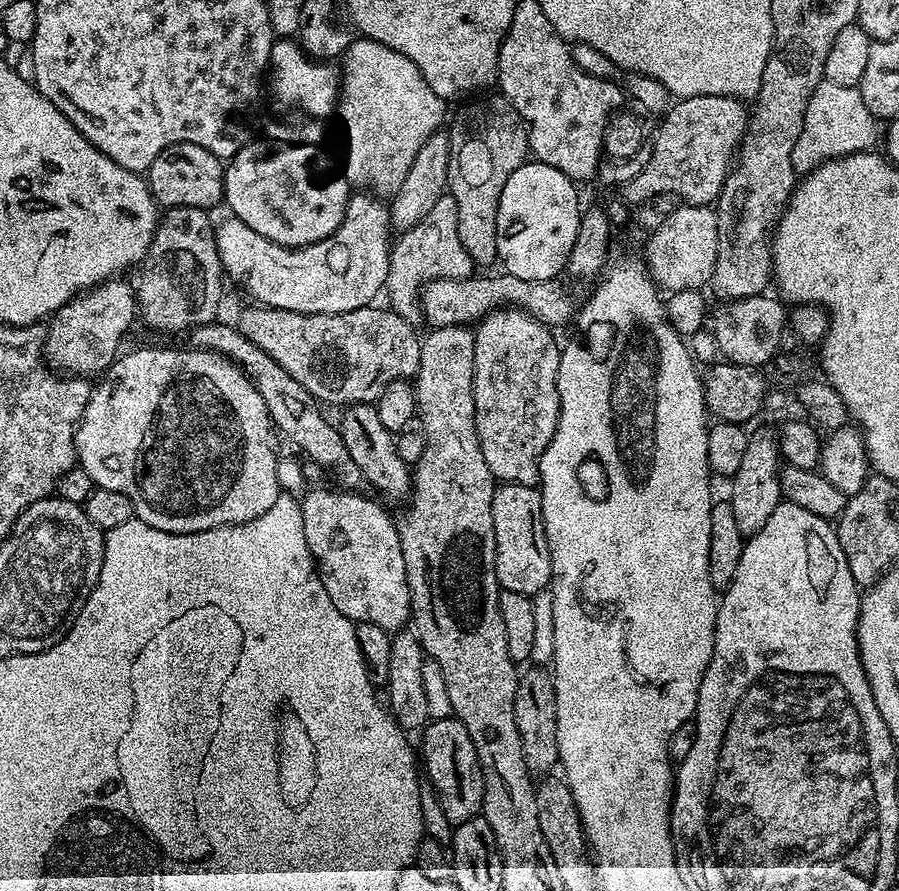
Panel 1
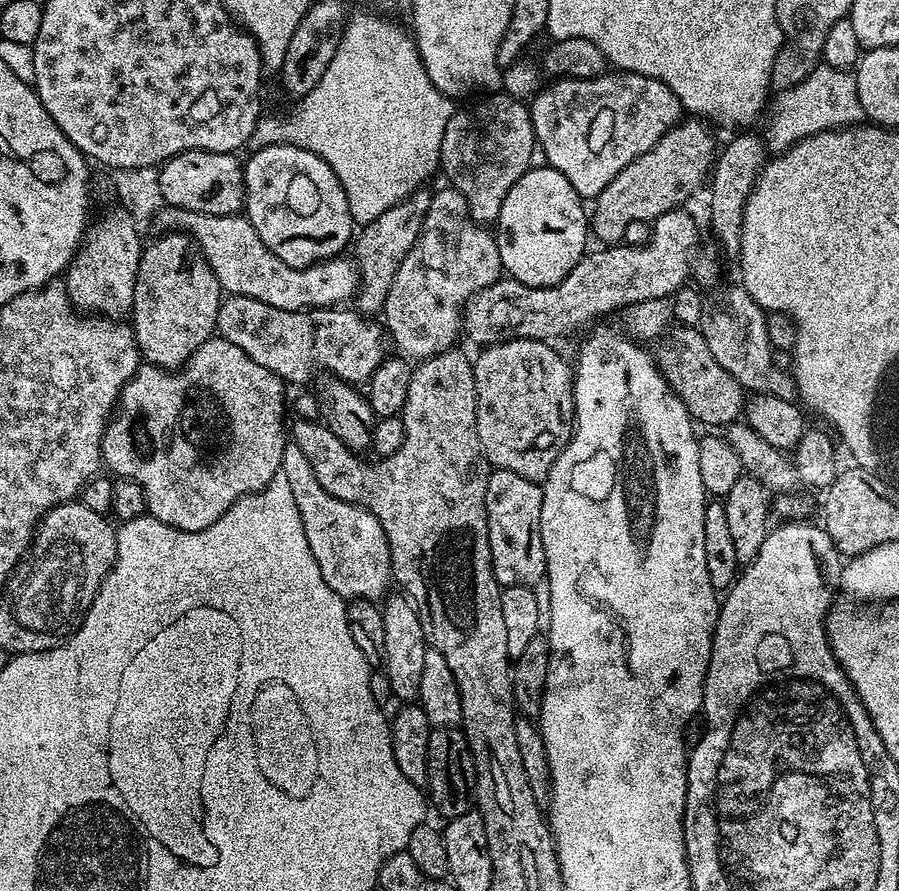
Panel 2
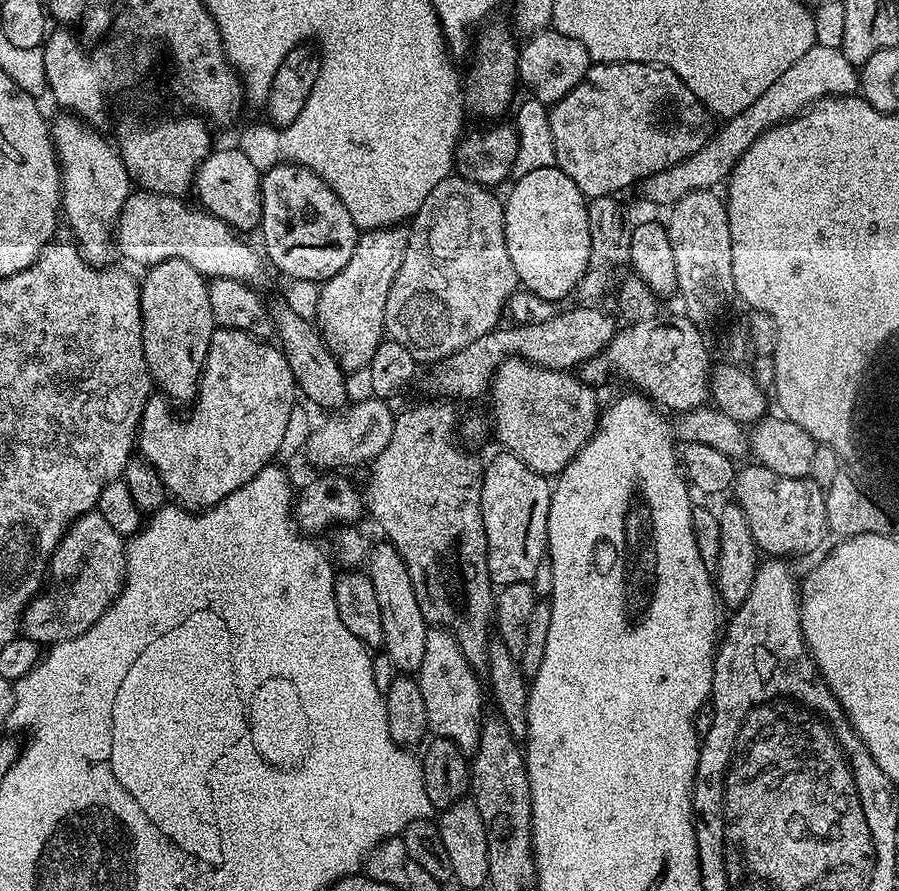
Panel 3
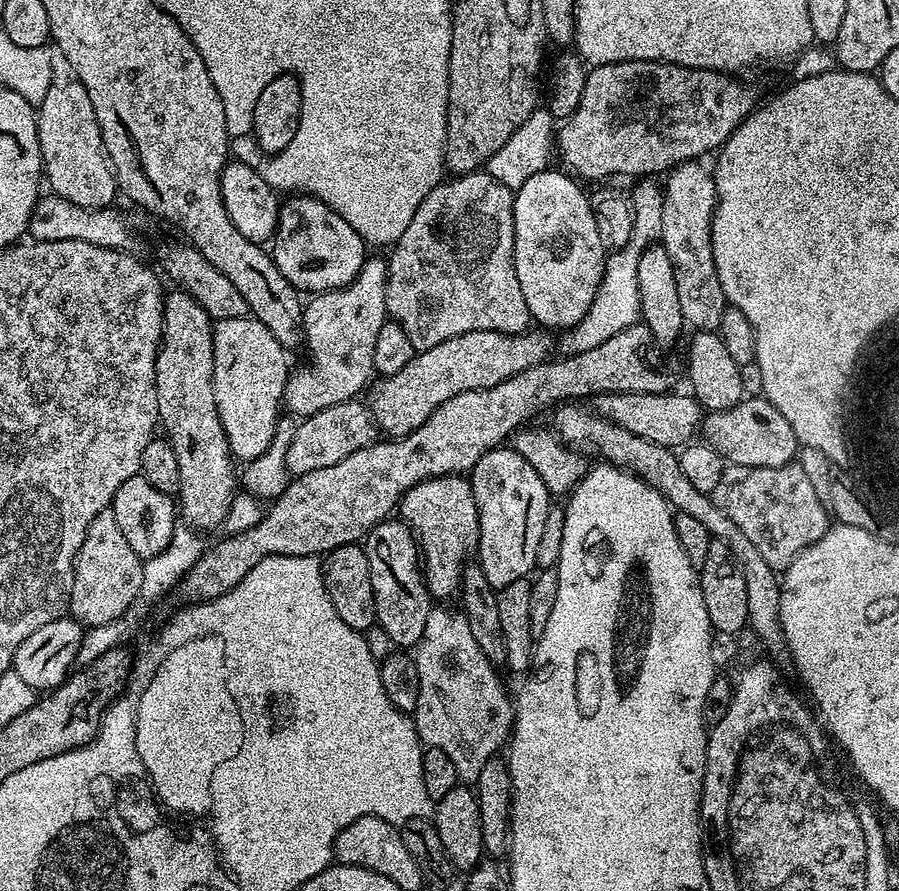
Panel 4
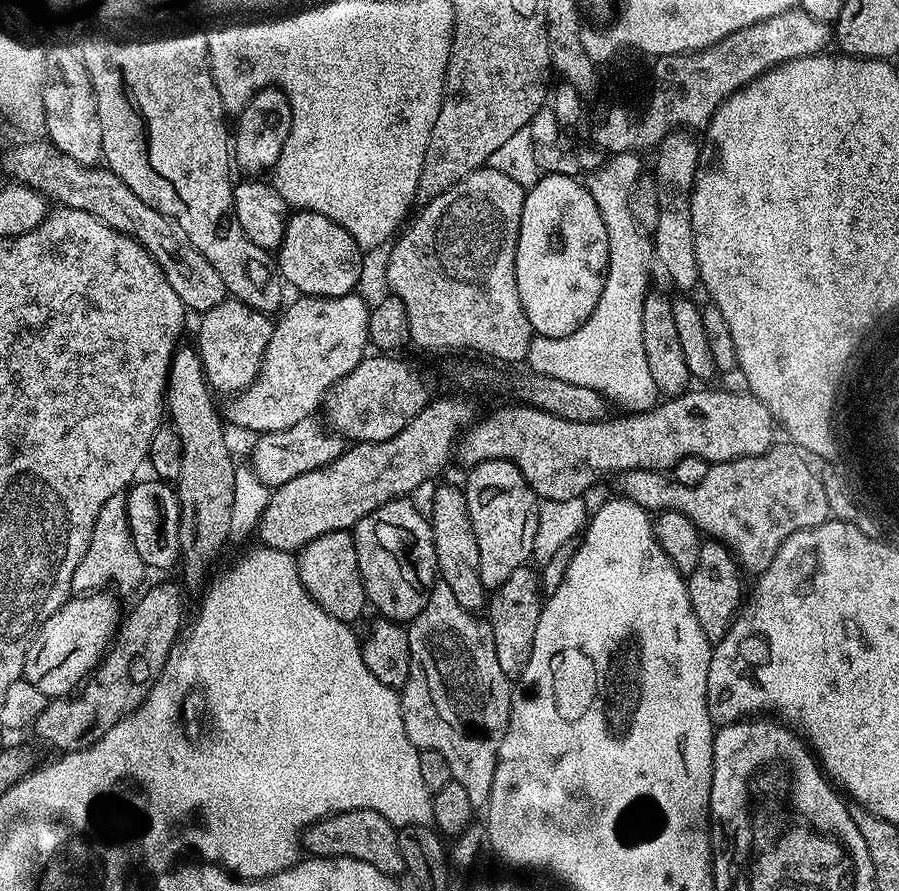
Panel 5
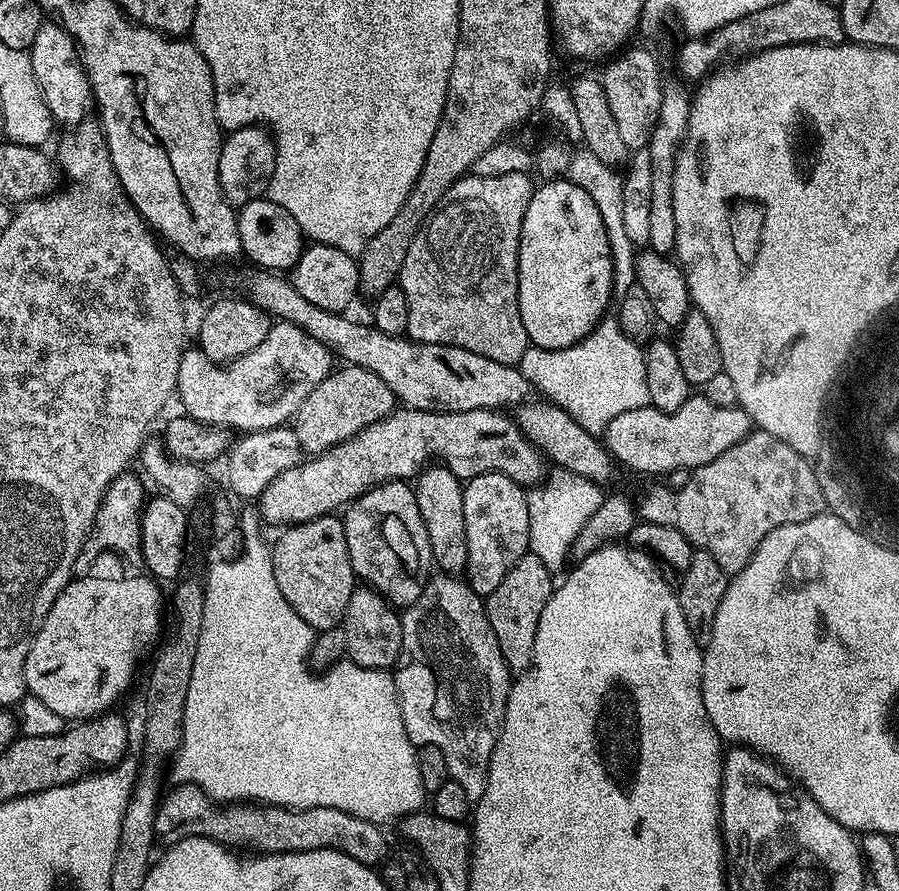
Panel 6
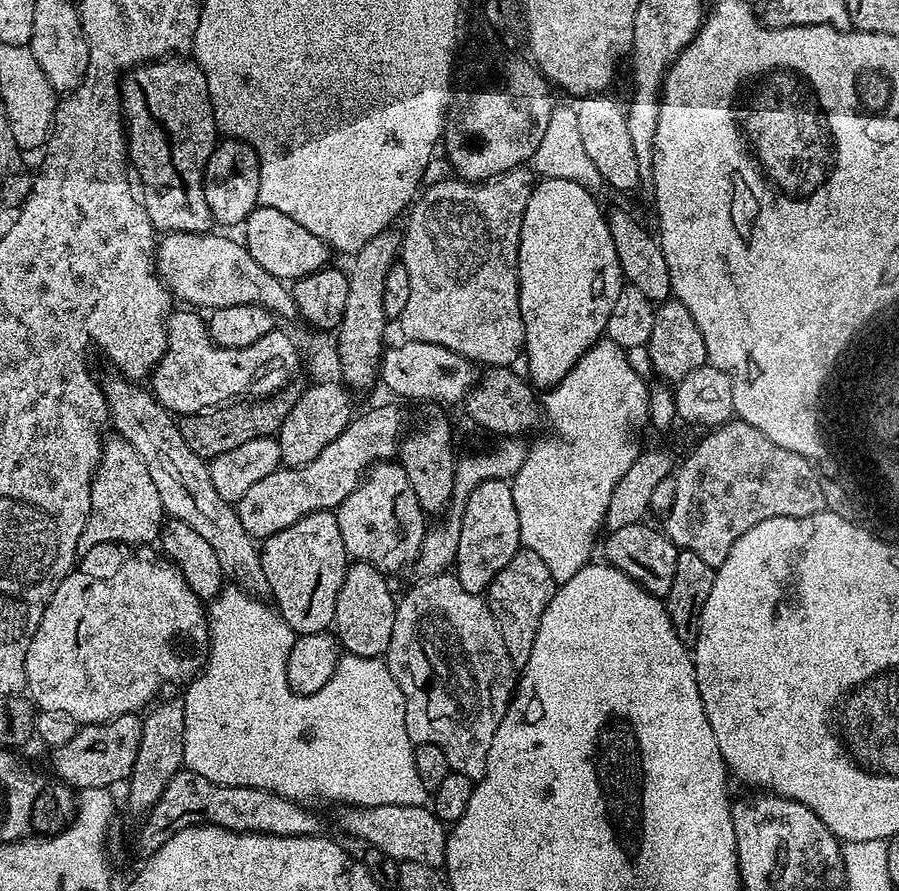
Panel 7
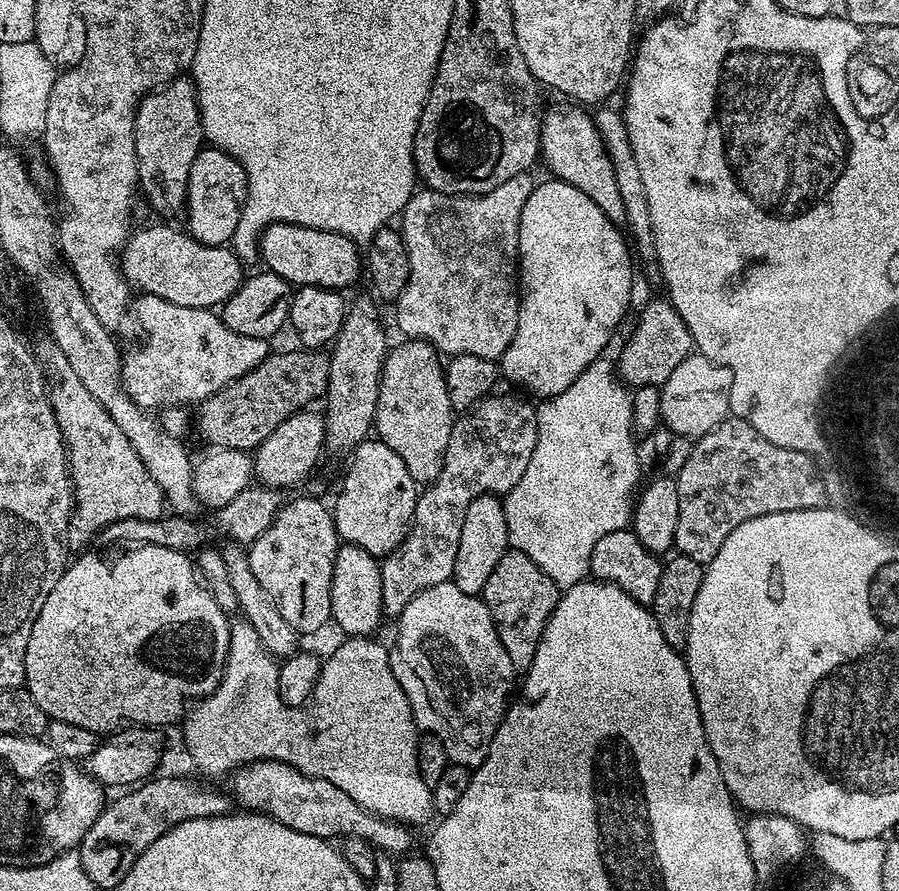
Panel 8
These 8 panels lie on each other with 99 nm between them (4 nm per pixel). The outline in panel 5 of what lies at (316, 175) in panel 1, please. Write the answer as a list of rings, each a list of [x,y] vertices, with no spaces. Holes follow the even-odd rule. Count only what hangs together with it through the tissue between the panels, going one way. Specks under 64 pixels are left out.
[[[296,210],[288,217],[286,234],[278,249],[278,271],[285,285],[292,287],[293,284],[297,293],[305,296],[347,296],[357,291],[356,283],[364,272],[364,256],[358,242],[338,222],[330,222],[322,214]]]

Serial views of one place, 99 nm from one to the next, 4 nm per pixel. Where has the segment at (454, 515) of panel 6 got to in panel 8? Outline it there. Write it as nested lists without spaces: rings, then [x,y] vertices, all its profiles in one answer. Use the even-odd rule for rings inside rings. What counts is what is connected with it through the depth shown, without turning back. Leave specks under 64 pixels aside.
[[[404,338],[401,341],[397,348],[396,345],[389,347],[384,357],[374,432],[406,462],[406,470],[410,470],[410,478],[414,478],[417,486],[427,486],[442,474],[446,446],[450,446],[454,409],[446,390],[445,365],[442,360],[440,364],[442,356],[438,349],[427,340]]]

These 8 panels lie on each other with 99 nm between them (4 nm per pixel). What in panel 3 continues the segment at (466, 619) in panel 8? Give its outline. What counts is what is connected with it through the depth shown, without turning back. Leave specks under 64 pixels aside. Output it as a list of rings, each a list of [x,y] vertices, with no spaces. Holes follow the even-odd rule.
[[[447,630],[429,631],[428,637],[426,638],[426,654],[422,658],[422,666],[418,673],[420,689],[422,690],[422,698],[426,701],[426,718],[428,719],[428,726],[433,737],[454,742],[458,747],[460,747],[460,749],[462,749],[462,751],[465,752],[465,754],[475,753],[478,742],[480,741],[480,731],[484,728],[484,722],[486,719],[486,713],[484,713],[484,696],[486,700],[486,692],[485,689],[484,692],[480,689],[480,680],[476,676],[479,676],[477,669],[473,668],[472,663],[464,657],[462,650],[458,646],[458,642],[448,633]]]

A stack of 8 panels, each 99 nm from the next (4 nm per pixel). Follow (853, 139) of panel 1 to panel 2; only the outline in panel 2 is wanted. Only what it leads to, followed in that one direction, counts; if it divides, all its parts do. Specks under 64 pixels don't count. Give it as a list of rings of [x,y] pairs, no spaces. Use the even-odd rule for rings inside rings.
[[[817,63],[811,74],[802,78],[802,82],[792,88],[777,91],[775,96],[771,101],[772,121],[765,126],[762,136],[776,154],[784,152],[800,140],[805,140],[807,136],[829,132],[832,128],[855,126],[865,119],[862,102],[858,102],[855,75],[847,68]]]

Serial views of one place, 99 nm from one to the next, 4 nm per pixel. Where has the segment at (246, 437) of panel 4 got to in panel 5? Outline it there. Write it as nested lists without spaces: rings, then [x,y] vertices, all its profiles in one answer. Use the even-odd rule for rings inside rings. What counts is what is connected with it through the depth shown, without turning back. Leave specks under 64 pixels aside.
[[[226,298],[214,306],[214,310],[206,310],[199,320],[200,333],[194,344],[213,393],[239,394],[249,388],[260,372],[262,358],[270,342],[273,321],[269,313],[254,310],[240,300]]]

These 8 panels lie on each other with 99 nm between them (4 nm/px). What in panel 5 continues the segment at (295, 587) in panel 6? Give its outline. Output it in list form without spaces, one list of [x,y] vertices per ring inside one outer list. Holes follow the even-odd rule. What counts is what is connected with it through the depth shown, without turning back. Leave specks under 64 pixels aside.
[[[351,531],[322,534],[322,538],[314,538],[314,542],[301,548],[296,556],[296,569],[299,570],[308,593],[326,610],[326,614],[334,614],[334,618],[345,622],[353,622],[363,614],[368,604],[368,595],[364,592],[362,574],[358,566],[358,550]]]

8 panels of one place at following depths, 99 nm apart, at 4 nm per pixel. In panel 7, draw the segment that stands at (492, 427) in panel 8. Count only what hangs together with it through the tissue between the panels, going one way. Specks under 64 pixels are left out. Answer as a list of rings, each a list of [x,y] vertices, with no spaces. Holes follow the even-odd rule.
[[[500,438],[497,440],[500,441],[493,448],[486,449],[485,452],[472,452],[469,456],[461,455],[457,459],[452,498],[442,518],[440,518],[444,520],[438,521],[433,528],[432,525],[425,527],[420,549],[414,554],[417,577],[442,576],[455,565],[456,555],[458,554],[460,519],[472,491],[478,486],[482,486],[482,482],[487,480],[511,481],[512,477],[518,474],[518,470],[528,453],[529,445],[523,444],[521,441],[523,439],[520,438]]]

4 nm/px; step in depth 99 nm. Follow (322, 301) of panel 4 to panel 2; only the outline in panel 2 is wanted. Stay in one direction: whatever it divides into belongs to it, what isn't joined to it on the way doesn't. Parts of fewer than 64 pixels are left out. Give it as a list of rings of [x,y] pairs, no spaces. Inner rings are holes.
[[[427,187],[417,188],[405,200],[390,206],[386,214],[378,214],[374,222],[363,225],[359,229],[354,240],[354,249],[356,248],[354,259],[356,267],[360,269],[360,286],[354,297],[354,304],[361,313],[383,313],[386,294],[390,294],[390,282],[394,282],[394,274],[398,274],[398,266],[402,266],[402,258],[406,258],[414,242],[418,242],[418,234],[422,230],[426,210],[430,210],[431,201],[432,192]]]

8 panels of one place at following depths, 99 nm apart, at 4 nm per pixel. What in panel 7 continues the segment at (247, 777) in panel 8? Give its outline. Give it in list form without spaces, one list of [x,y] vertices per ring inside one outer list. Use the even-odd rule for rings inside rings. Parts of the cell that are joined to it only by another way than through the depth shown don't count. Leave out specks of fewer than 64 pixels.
[[[344,806],[336,816],[336,824],[348,836],[357,836],[368,843],[369,849],[377,848],[382,854],[401,861],[424,862],[426,866],[440,870],[444,867],[444,851],[449,829],[445,821],[432,813],[431,807],[418,806],[370,806],[358,808]]]

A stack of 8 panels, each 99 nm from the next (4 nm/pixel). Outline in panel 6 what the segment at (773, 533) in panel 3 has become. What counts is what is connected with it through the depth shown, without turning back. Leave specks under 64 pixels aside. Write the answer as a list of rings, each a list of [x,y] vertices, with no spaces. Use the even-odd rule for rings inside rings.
[[[529,399],[515,409],[514,419],[519,428],[524,429],[529,437],[542,449],[549,461],[554,460],[563,471],[573,472],[601,486],[612,476],[614,461],[608,455],[607,448],[593,433],[583,428],[565,408],[545,399]],[[753,430],[742,442],[730,446],[718,454],[712,462],[689,475],[686,483],[679,486],[648,488],[638,500],[638,516],[643,523],[661,524],[678,530],[692,544],[693,549],[711,554],[714,562],[725,574],[741,572],[752,556],[752,551],[778,526],[806,522],[825,511],[822,489],[811,463],[786,441],[774,438],[774,434]]]

